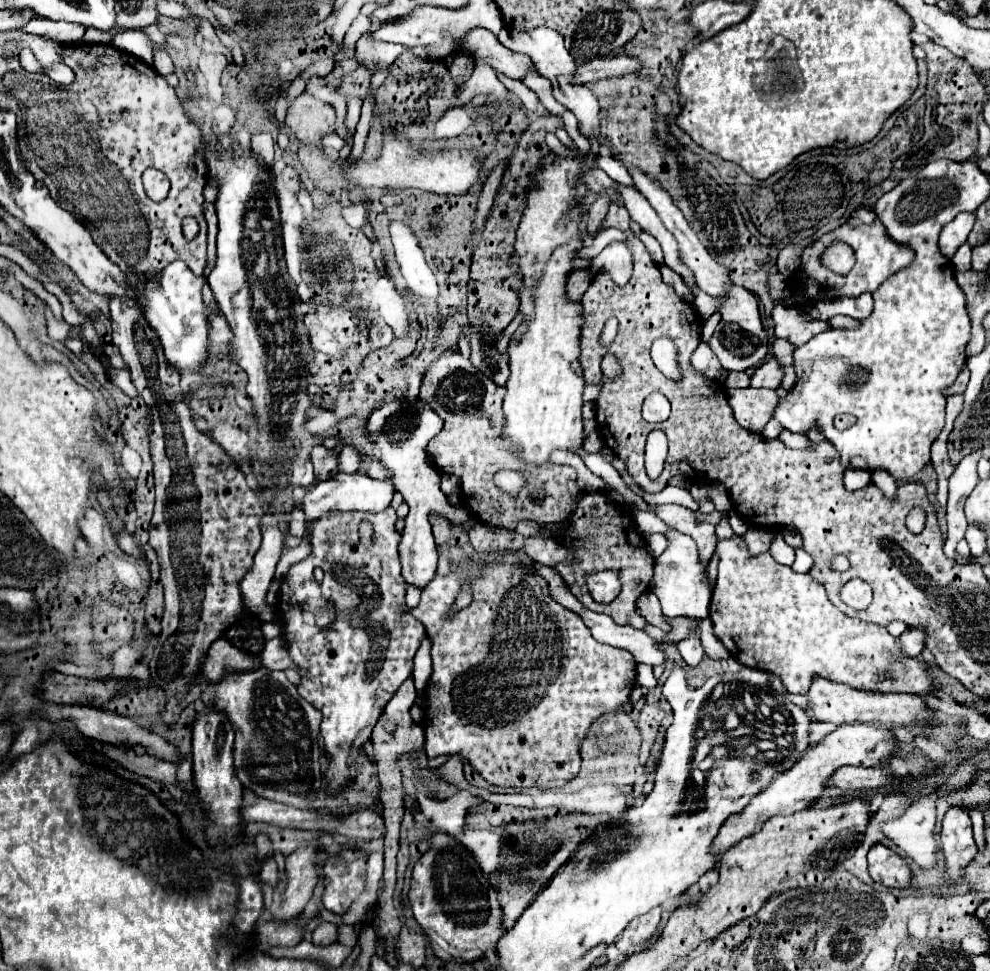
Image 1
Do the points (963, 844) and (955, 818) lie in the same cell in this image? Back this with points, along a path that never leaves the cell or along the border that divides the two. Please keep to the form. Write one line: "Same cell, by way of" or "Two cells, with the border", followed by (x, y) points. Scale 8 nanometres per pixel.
Same cell, by way of (959, 831)

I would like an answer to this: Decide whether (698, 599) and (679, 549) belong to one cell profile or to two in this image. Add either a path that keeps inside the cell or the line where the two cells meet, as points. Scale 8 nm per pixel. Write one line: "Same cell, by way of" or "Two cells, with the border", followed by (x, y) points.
Same cell, by way of (700, 595)

